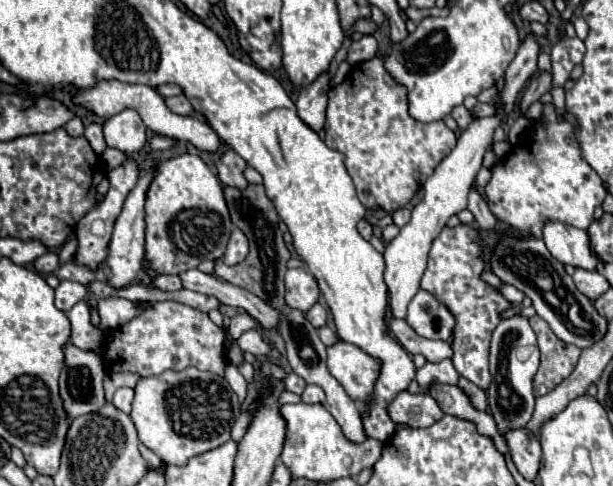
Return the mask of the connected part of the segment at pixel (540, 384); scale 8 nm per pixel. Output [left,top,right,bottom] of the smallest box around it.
[530,315,580,397]

